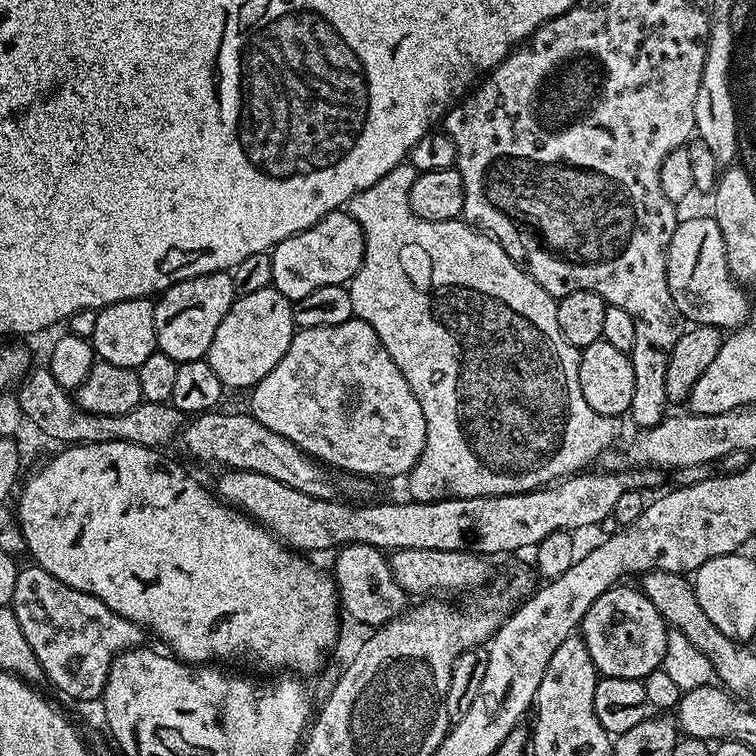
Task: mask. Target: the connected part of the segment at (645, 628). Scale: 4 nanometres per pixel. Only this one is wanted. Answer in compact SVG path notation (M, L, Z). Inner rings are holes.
M624 587L607 588L590 606L590 610L586 610L584 621L580 623L578 632L584 637L586 650L590 650L590 658L601 677L613 676L614 678L643 680L646 674L650 674L654 669L661 667L666 654L670 629L658 614L654 602L650 602L650 598L646 598L639 587Z

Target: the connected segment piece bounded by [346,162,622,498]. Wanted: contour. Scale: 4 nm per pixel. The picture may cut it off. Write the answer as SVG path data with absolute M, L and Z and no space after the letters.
M407 162L394 166L390 174L382 174L374 186L354 194L346 205L348 211L362 226L364 235L364 261L350 281L352 294L352 311L355 319L364 320L374 326L374 334L382 338L382 346L386 346L386 354L394 358L394 366L402 370L402 378L414 390L414 398L418 398L418 406L422 406L422 414L426 414L426 442L416 467L410 473L412 480L412 496L416 498L444 498L454 496L501 496L502 494L518 494L532 492L543 488L557 480L564 479L581 470L587 469L595 456L600 456L620 436L621 417L598 414L582 398L582 386L578 386L578 366L581 349L570 346L562 338L562 330L558 330L557 297L551 296L525 269L519 268L502 250L502 246L492 236L486 235L479 228L463 219L446 222L430 222L418 218L412 210L412 181L418 173L413 164Z

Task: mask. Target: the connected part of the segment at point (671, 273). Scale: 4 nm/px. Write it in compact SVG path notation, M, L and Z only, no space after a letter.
M711 216L681 219L668 247L668 285L674 306L692 324L709 324L721 330L735 330L748 318L750 305L743 287L733 279L726 262L722 230Z

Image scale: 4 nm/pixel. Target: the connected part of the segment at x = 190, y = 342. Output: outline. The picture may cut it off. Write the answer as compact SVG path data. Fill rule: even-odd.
M211 272L198 278L186 278L159 293L154 310L157 349L165 352L177 364L205 359L210 350L210 342L214 342L214 334L237 295L228 272Z

